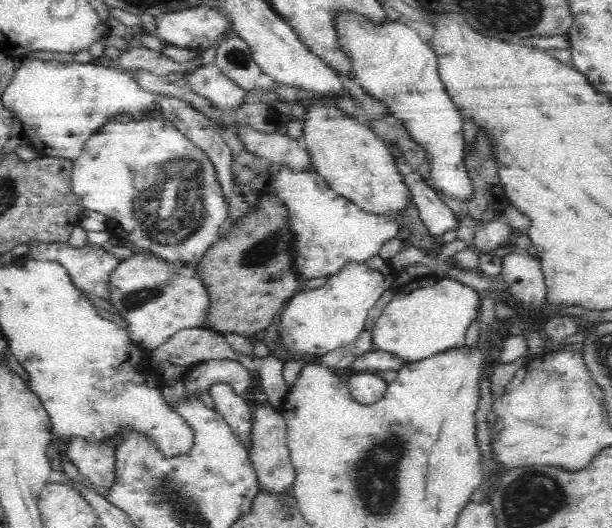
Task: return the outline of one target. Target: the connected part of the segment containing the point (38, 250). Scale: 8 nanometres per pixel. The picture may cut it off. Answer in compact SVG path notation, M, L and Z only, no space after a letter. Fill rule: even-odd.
M31 241L29 244L30 251L27 253L29 259L38 261L56 261L62 267L66 268L73 284L82 292L90 293L97 298L105 298L109 292L109 277L110 273L118 267L119 260L113 253L105 251L97 245L87 241L85 246L73 248L64 241L54 242L39 242Z

